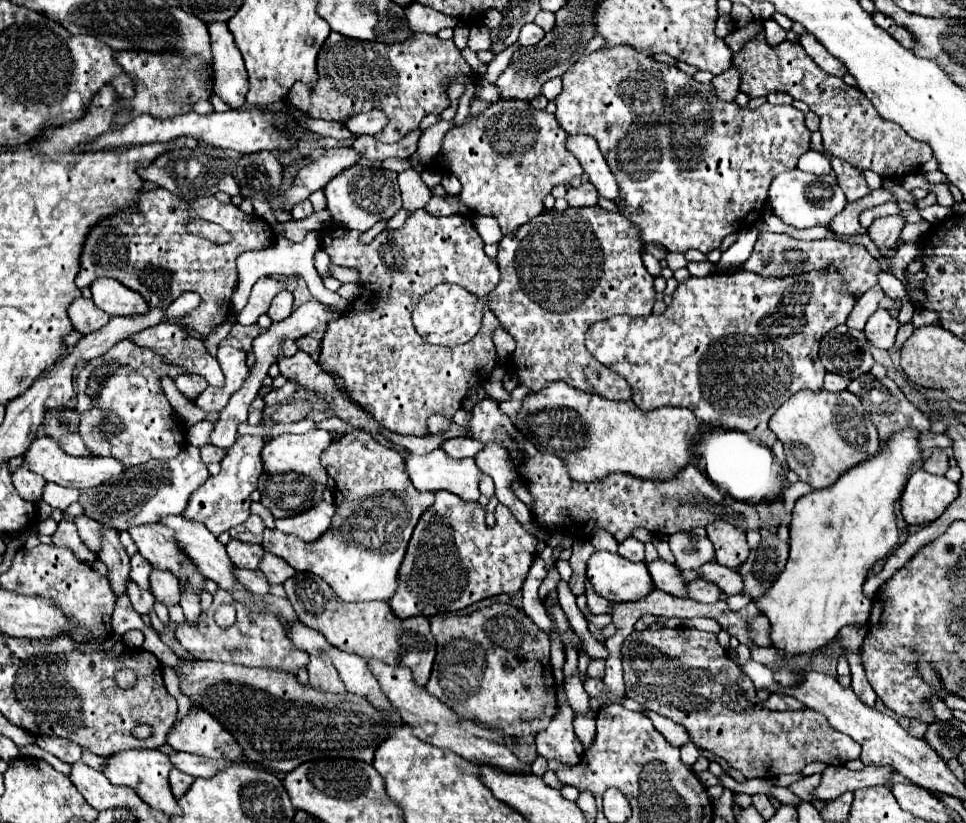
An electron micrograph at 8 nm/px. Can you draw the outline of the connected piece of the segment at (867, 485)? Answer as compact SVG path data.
M904 427L892 433L892 439L880 443L880 451L874 457L868 457L868 461L844 471L834 485L828 489L814 489L796 501L789 524L790 551L786 567L774 587L756 603L770 619L770 637L774 647L784 649L788 655L812 655L834 639L842 627L868 621L872 601L864 597L862 585L874 563L884 559L898 543L894 503L900 499L910 471L922 461L922 457L920 433L912 427Z

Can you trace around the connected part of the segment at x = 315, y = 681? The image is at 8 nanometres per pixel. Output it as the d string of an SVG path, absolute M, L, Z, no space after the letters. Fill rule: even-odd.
M324 653L316 655L316 657L310 657L310 663L308 663L308 675L310 675L310 683L314 687L320 687L324 691L344 691L344 683L340 681L338 677L338 671L336 667L332 665L332 661L328 661L328 657L324 657Z

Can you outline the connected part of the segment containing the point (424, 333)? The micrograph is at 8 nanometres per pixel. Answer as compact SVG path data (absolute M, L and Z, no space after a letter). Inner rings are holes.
M442 283L430 289L414 307L412 313L414 327L418 335L434 345L454 347L464 341L470 341L478 333L478 325L482 321L482 301L470 295L464 287L454 283Z

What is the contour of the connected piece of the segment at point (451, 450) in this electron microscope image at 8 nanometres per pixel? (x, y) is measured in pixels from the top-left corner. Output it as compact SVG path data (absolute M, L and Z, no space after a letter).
M458 437L458 439L448 439L442 443L442 449L456 459L464 459L464 457L476 457L482 449L484 443L476 441L472 437Z

